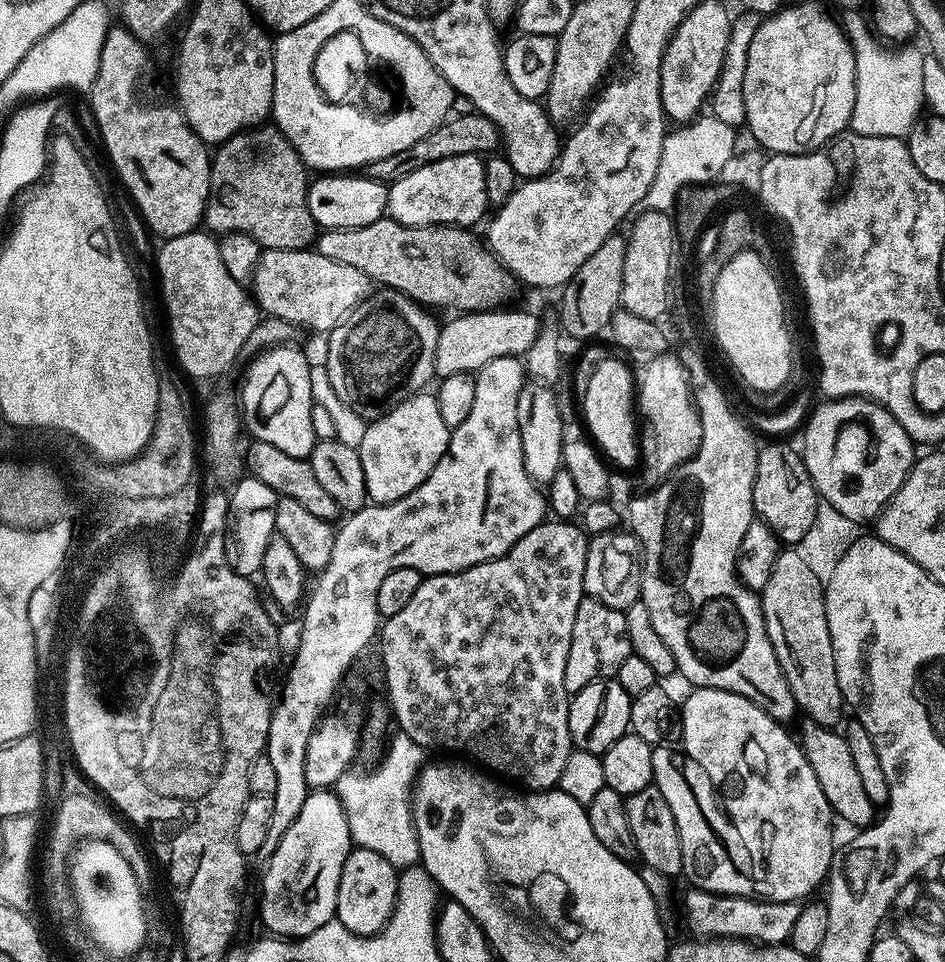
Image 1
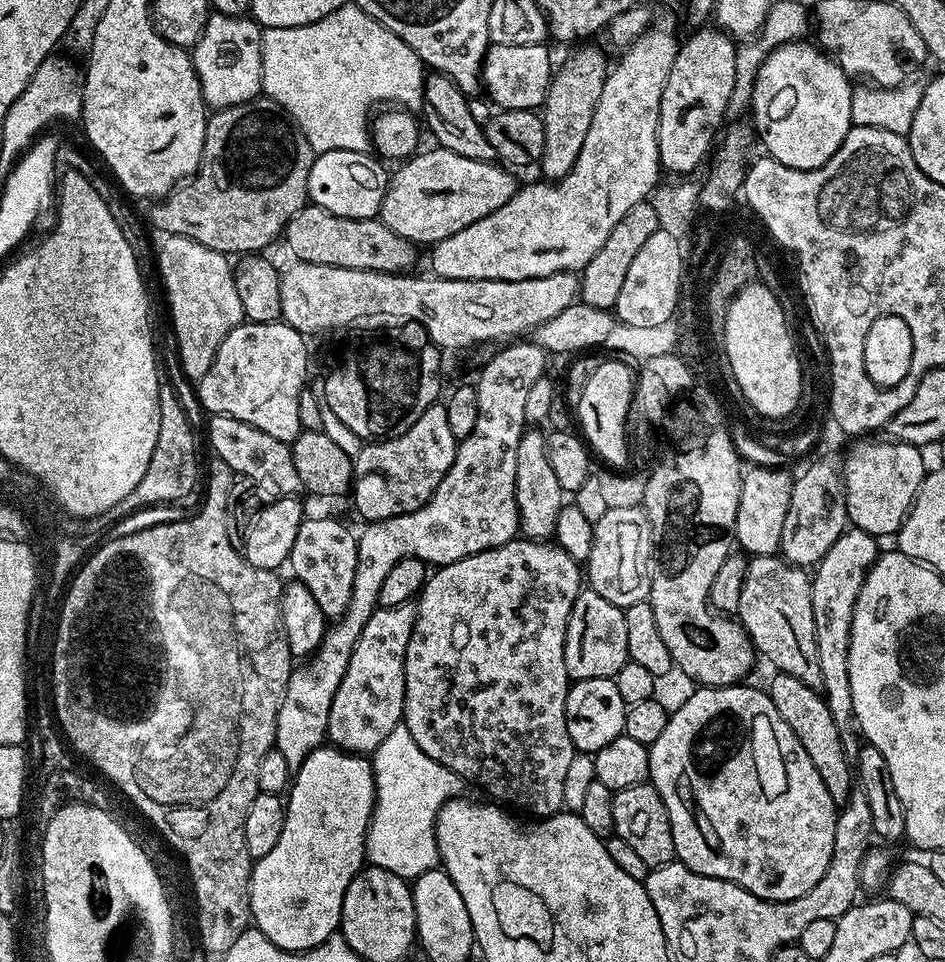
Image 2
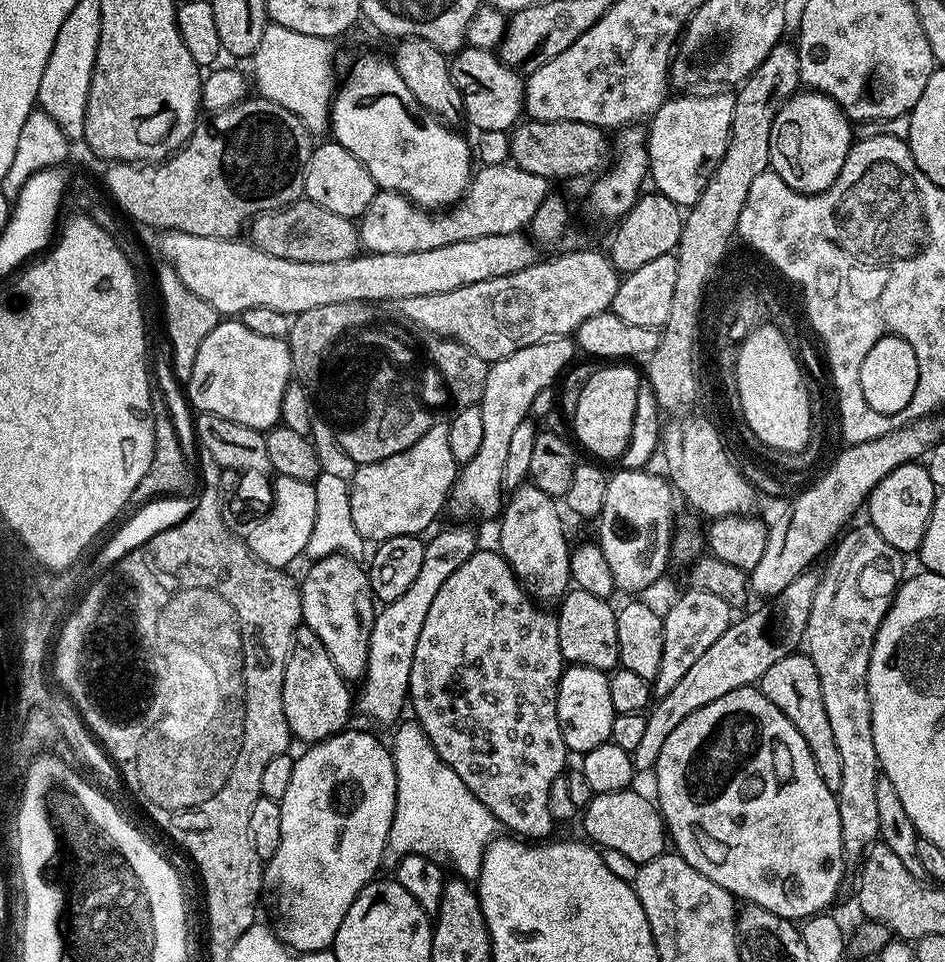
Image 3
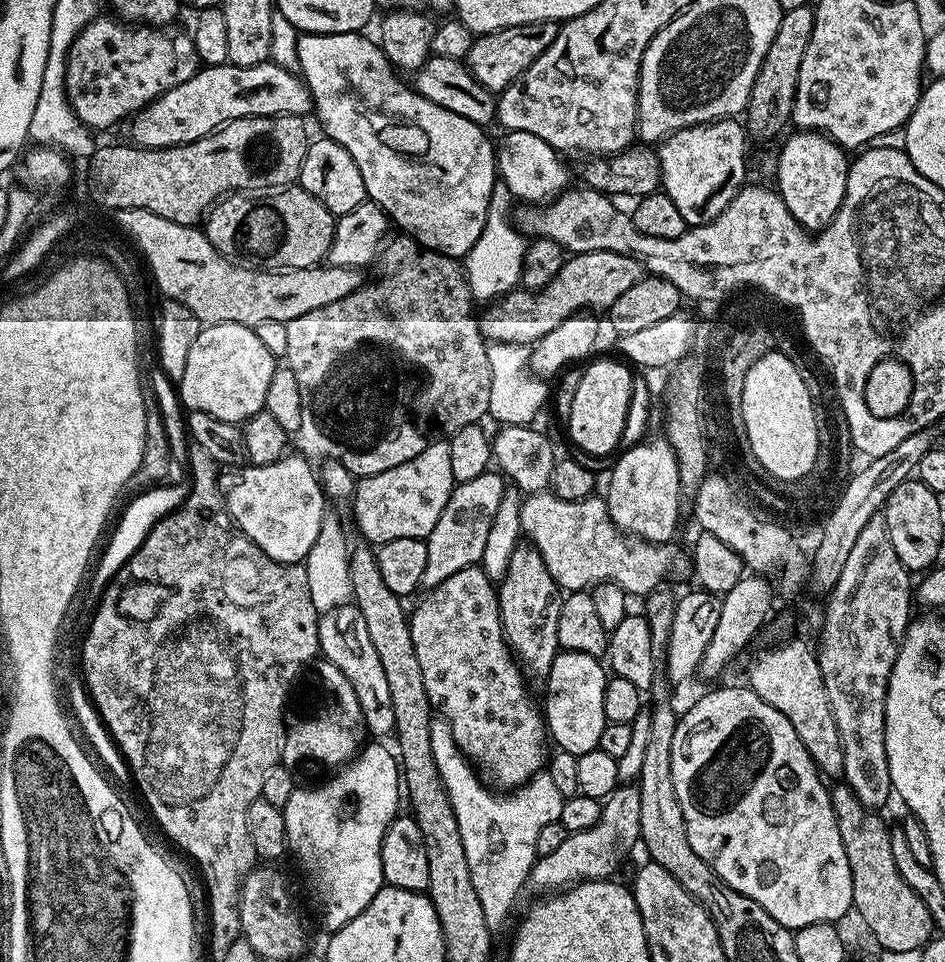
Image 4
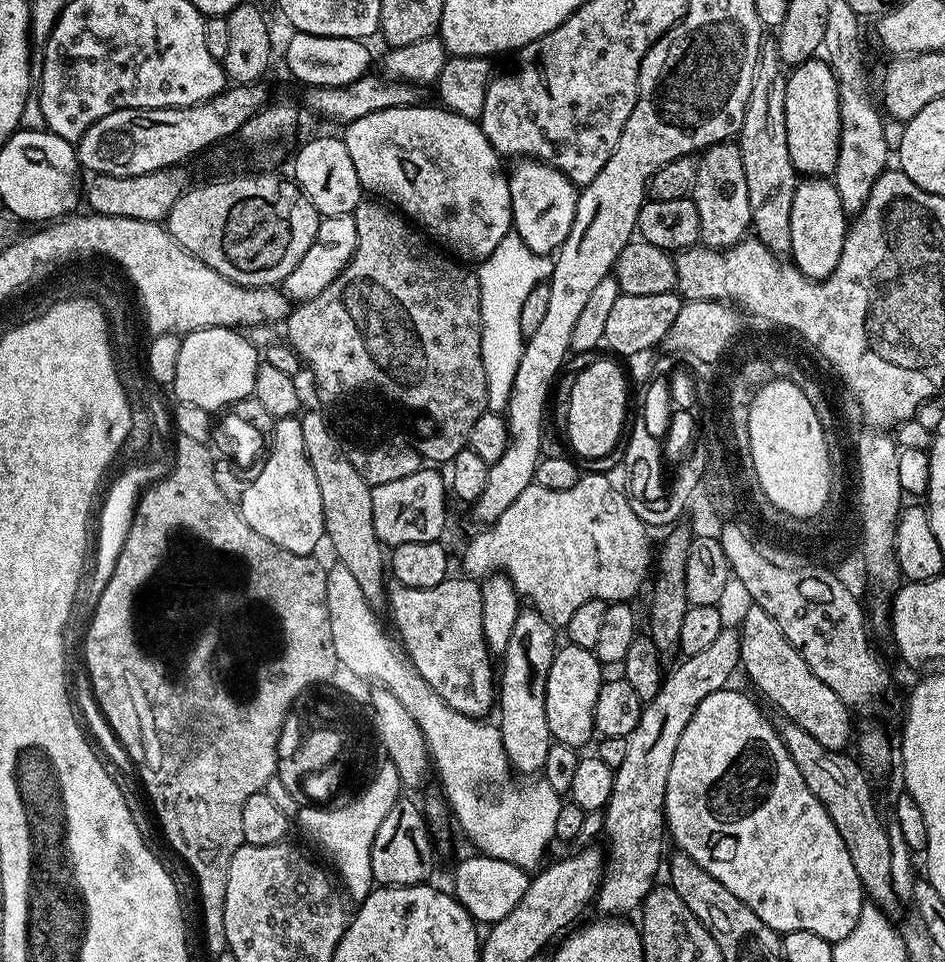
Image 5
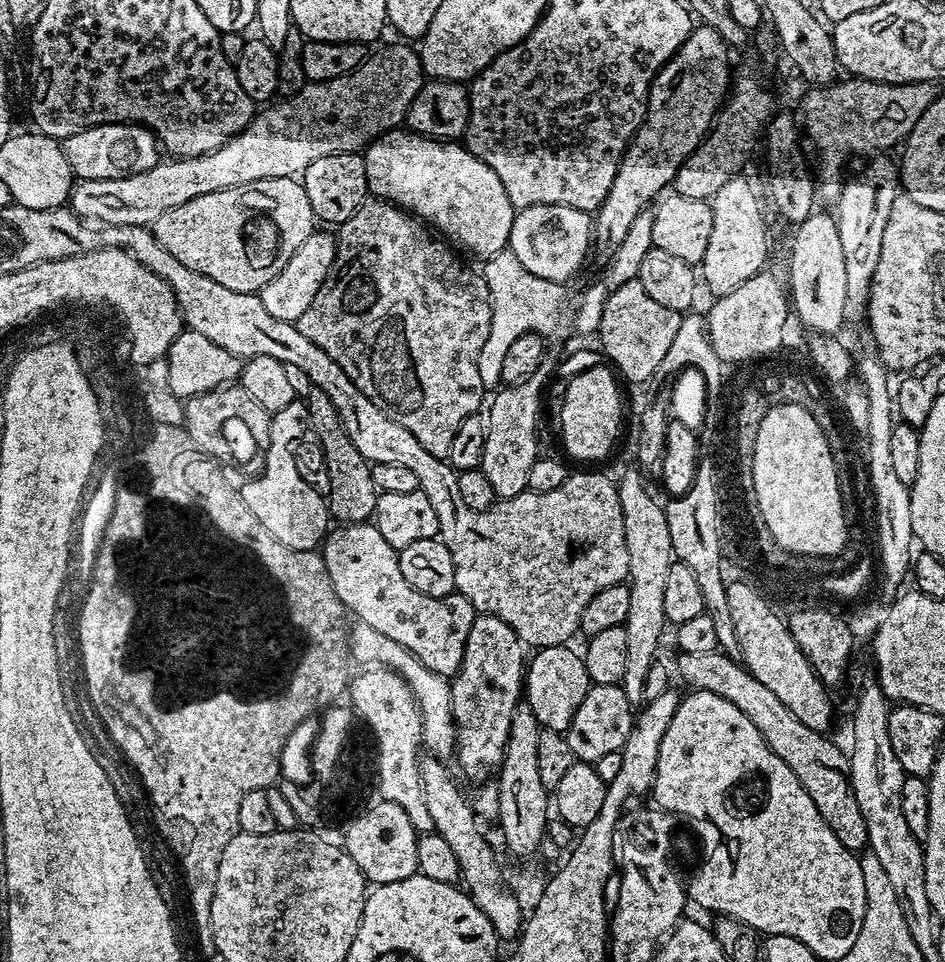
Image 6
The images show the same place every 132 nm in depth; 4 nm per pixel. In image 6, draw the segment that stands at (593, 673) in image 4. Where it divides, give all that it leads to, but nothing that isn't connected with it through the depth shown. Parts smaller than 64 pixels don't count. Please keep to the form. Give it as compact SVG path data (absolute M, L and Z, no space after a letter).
M568 646L539 649L535 653L536 657L527 661L526 679L522 685L526 702L540 727L555 732L567 733L574 718L574 710L582 706L582 698L586 698L590 687L583 655L579 651L571 652L570 649Z

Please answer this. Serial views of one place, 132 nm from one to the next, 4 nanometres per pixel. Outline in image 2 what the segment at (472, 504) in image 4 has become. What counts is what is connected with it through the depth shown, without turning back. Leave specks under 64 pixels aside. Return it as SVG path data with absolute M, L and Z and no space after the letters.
M409 602L397 608L377 607L370 614L366 626L362 626L362 634L358 634L358 642L354 646L354 654L350 654L350 666L346 666L346 674L342 674L342 682L330 702L330 718L328 719L327 739L335 747L346 752L371 754L394 726L398 726L404 718L404 695L406 694L406 674L404 659L406 646L410 646L410 634L416 621L415 603Z

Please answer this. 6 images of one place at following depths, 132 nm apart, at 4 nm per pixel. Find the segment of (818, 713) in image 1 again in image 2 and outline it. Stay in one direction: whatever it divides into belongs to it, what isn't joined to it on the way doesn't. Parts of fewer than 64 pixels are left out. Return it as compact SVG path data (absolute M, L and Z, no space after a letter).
M779 555L751 557L735 615L747 630L753 649L757 653L765 652L776 672L790 674L811 688L823 689L822 665L818 662L814 630L812 577L801 565L790 564Z

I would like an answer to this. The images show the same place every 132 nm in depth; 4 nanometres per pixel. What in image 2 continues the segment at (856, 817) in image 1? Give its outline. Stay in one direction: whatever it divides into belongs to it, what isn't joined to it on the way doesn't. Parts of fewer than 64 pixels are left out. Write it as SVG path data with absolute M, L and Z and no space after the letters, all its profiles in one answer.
M776 672L773 677L766 685L766 691L778 714L782 714L782 722L794 730L798 742L802 742L802 750L810 754L810 762L814 762L818 778L822 778L826 790L830 790L832 801L837 806L843 806L848 801L848 795L854 791L854 768L844 752L840 727L834 722L834 714L830 714L827 699L817 689L806 686L806 682L798 682L798 678L790 674Z

